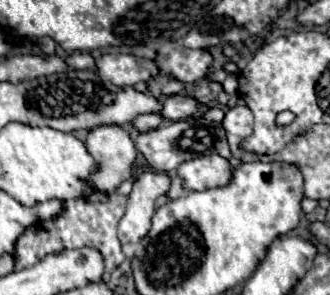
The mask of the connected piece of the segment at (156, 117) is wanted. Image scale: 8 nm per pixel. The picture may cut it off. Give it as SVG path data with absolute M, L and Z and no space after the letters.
M154 112L154 114L142 114L142 116L138 116L132 124L134 124L140 132L146 132L146 130L154 130L154 128L158 128L162 122L164 122L162 114Z

